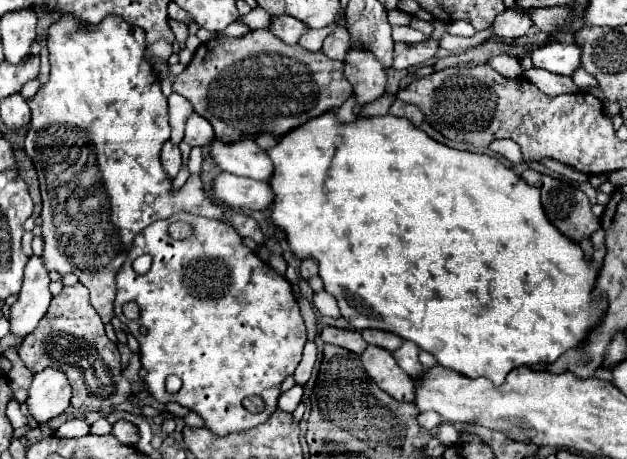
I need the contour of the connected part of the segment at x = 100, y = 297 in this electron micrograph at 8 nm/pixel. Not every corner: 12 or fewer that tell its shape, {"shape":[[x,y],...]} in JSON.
{"shape":[[50,26],[28,102],[42,260],[104,324],[138,232],[228,222],[160,164],[168,102],[144,30]]}

